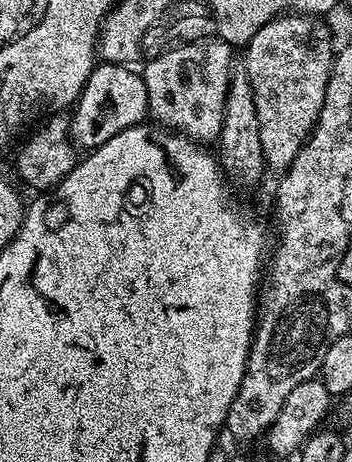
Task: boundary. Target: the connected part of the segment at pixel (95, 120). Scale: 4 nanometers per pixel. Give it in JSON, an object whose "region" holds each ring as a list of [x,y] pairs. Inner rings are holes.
{"region":[[[103,62],[96,65],[85,88],[79,94],[79,101],[73,107],[69,118],[71,141],[76,147],[90,152],[96,150],[105,140],[113,140],[117,132],[125,132],[130,126],[138,126],[148,117],[147,93],[142,73],[135,74],[130,65]]]}

